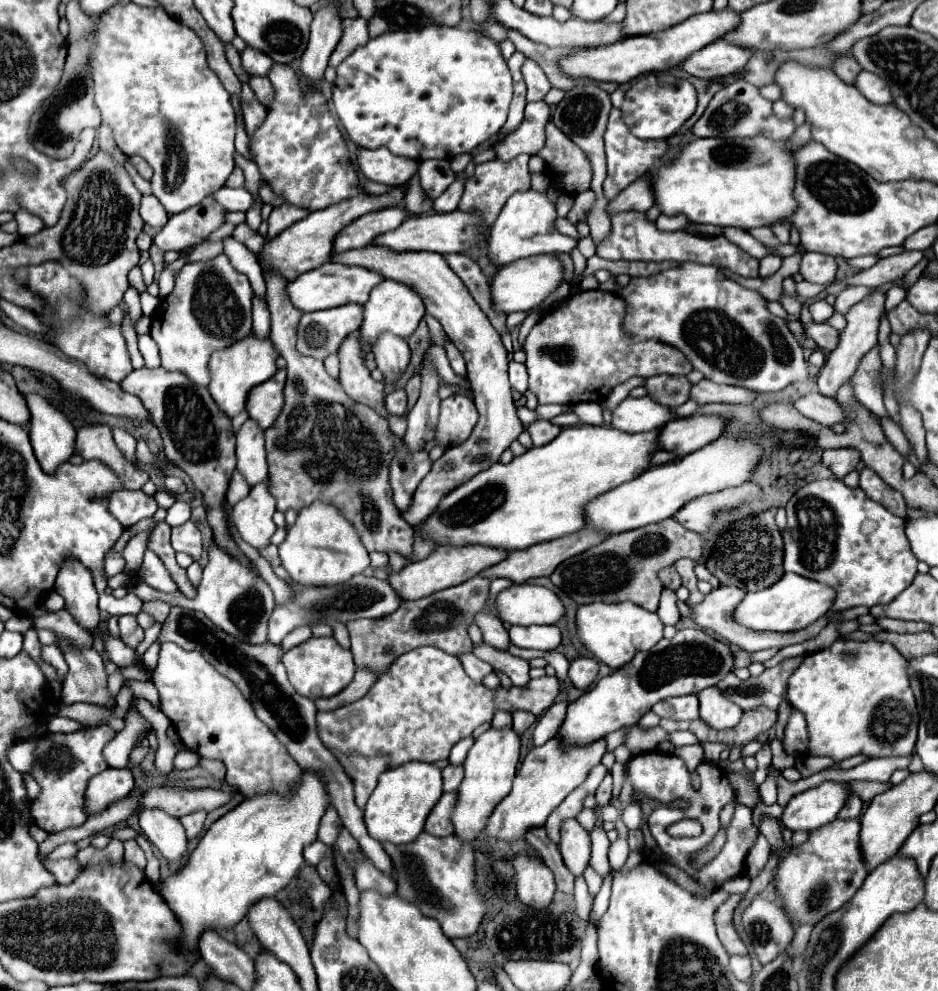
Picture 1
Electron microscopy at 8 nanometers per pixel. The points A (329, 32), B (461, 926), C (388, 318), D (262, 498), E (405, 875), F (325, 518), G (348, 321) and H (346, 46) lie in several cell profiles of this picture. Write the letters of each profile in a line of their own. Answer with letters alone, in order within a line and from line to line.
A
B E
C
D
F
G
H

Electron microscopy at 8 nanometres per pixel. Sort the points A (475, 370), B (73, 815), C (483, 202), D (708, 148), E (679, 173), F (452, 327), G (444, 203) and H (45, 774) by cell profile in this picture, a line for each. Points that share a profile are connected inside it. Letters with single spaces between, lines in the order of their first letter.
A F
B H
C
D E
G

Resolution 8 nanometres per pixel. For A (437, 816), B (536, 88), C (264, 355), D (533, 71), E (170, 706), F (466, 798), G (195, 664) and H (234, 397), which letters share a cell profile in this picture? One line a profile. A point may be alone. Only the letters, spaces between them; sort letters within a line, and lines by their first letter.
A
B D
C H
E G
F

